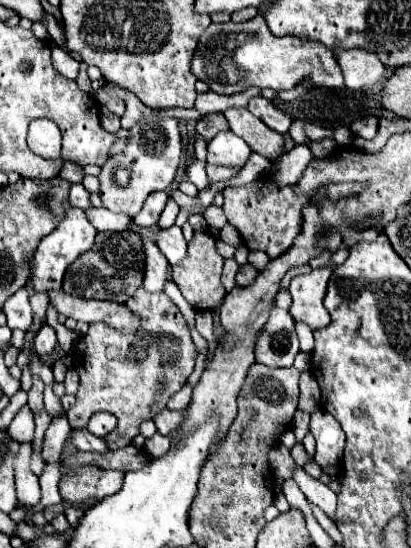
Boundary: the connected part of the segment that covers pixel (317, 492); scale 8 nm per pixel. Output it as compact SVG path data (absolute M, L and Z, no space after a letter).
M301 466L293 468L293 480L297 482L297 486L303 490L303 494L311 504L319 506L327 516L333 518L335 500L337 500L335 492L331 492L321 480L315 480L313 476L309 476Z

